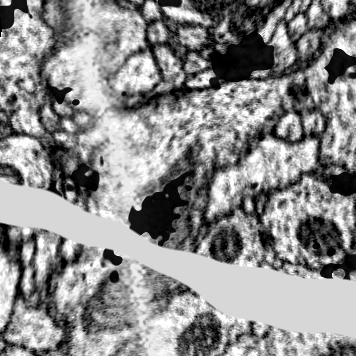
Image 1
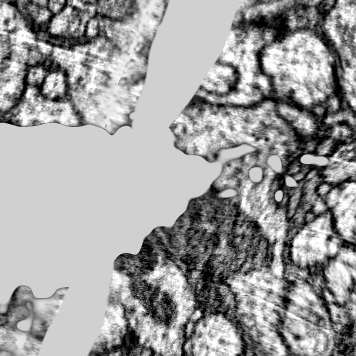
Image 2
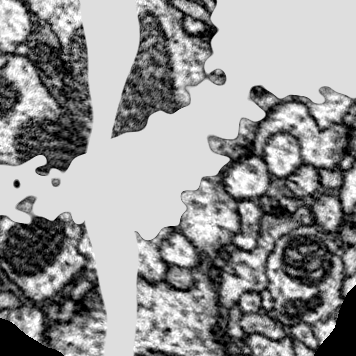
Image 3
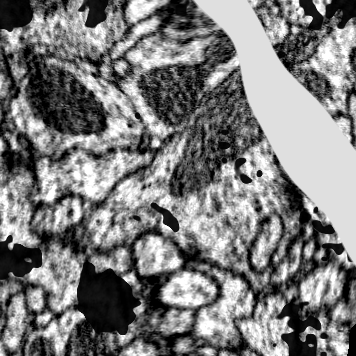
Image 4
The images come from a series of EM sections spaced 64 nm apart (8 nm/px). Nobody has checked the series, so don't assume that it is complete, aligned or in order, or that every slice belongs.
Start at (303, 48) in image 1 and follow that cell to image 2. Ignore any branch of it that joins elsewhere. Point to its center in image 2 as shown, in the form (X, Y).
(42, 16)

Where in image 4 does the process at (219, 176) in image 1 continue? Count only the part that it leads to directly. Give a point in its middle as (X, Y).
(94, 176)

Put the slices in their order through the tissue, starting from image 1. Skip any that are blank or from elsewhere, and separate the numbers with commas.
1, 2, 3, 4

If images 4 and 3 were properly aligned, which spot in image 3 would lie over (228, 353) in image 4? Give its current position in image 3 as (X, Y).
(349, 147)

